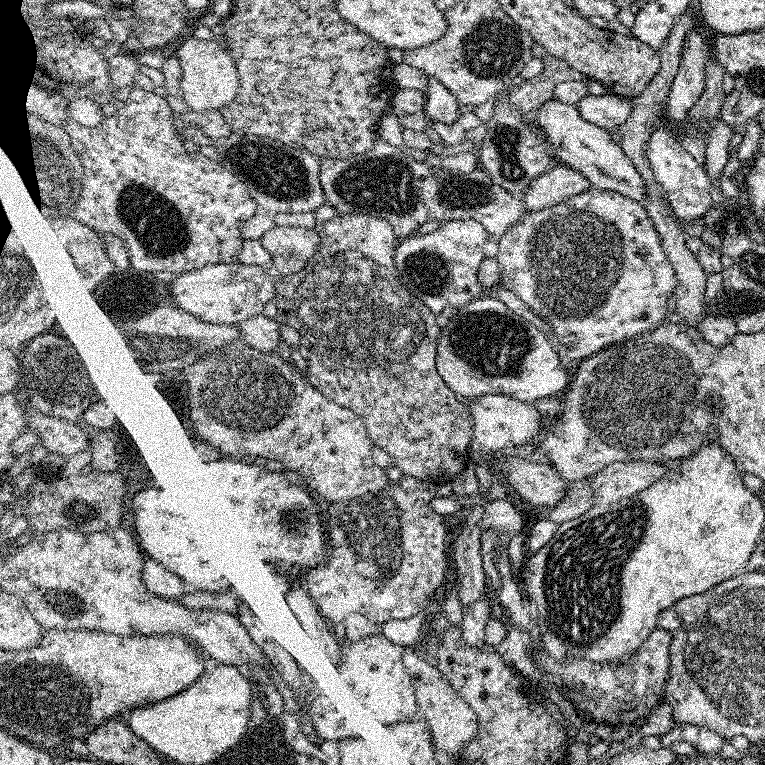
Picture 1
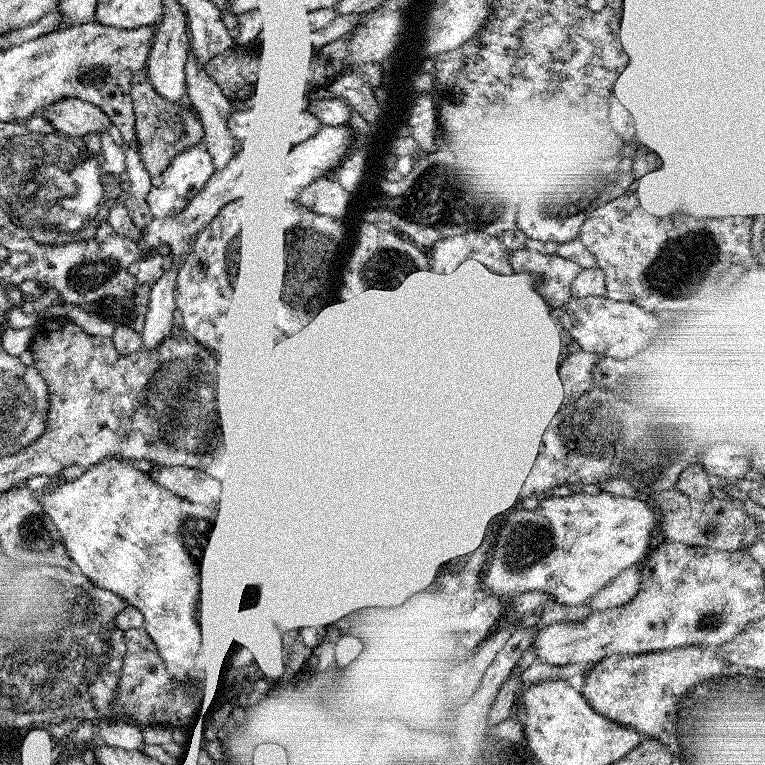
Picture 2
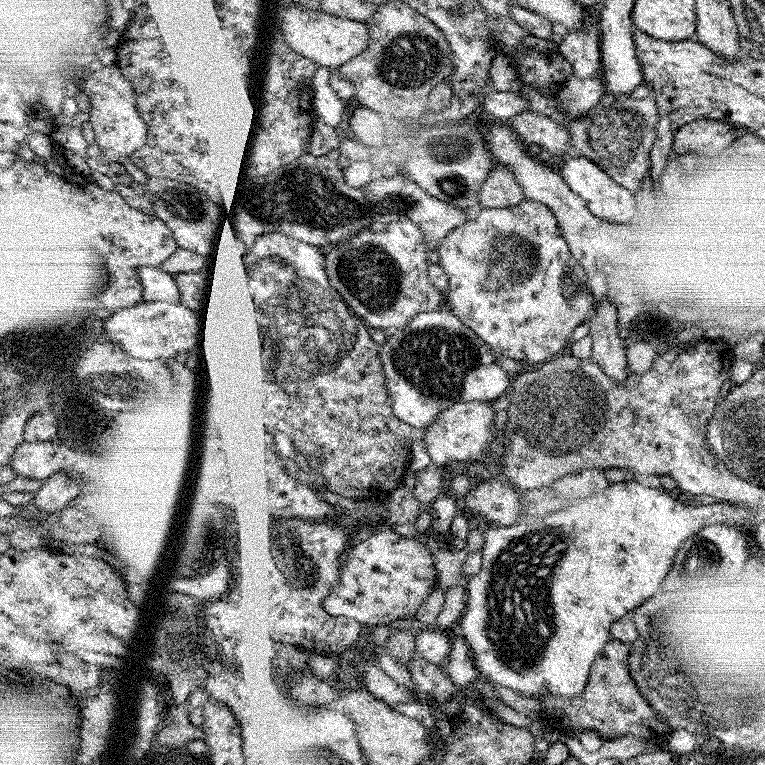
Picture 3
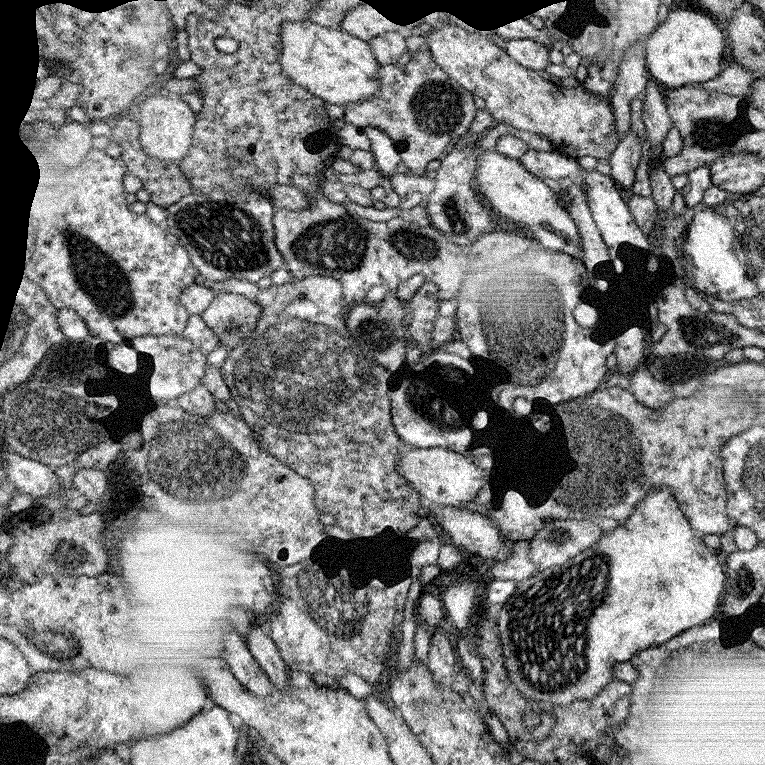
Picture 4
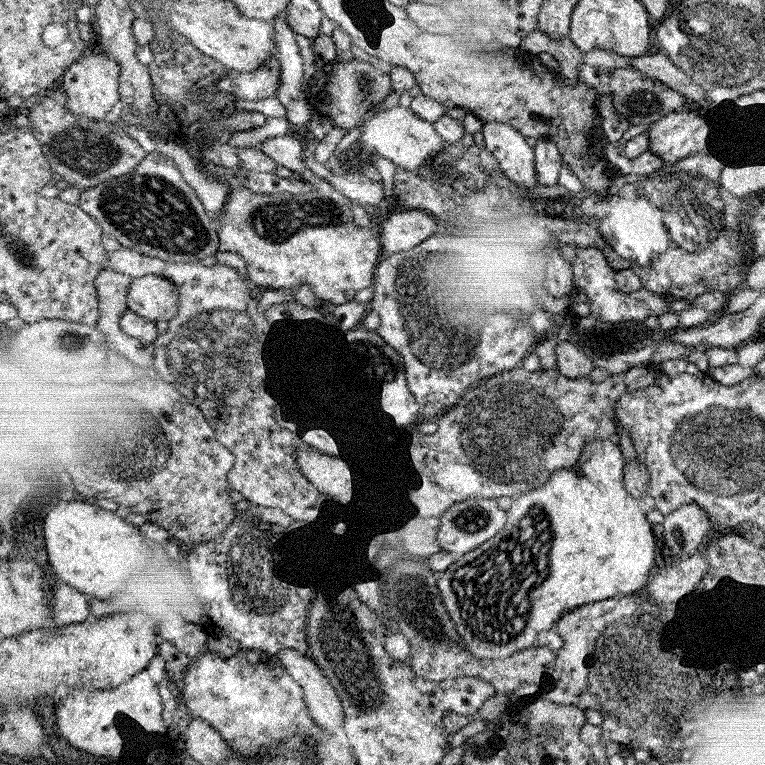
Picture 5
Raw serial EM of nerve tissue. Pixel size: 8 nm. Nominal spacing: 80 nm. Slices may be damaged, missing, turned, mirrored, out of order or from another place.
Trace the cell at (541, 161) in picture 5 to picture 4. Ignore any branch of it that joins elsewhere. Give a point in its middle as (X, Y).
(625, 160)

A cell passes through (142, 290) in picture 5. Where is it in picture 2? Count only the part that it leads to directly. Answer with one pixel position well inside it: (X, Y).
(547, 276)

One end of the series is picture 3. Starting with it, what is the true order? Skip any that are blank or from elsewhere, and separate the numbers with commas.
3, 2, 1, 4, 5

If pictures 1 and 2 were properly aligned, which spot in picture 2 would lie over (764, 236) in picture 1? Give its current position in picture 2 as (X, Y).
(98, 238)

